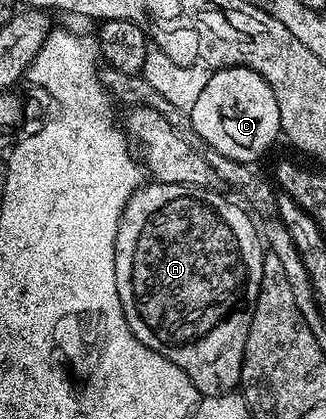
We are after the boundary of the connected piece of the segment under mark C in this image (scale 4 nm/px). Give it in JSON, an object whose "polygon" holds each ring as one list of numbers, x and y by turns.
{"polygon":[[247,67,217,68,211,74,210,80,201,90,200,97,192,105,188,114,196,133,207,148,211,147,214,155,223,155,241,163,257,164,257,159,282,135,280,105,276,101,276,93,272,93,268,81,264,81,264,77,260,77,260,73]]}

